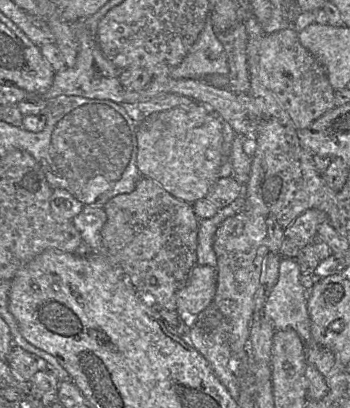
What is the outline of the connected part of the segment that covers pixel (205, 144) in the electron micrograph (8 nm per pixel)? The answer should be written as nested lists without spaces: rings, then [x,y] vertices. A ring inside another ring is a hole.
[[[196,101],[145,116],[137,126],[137,142],[137,167],[140,174],[156,181],[172,196],[190,204],[206,196],[218,178],[219,169],[224,161],[221,124],[207,111],[204,104]]]

